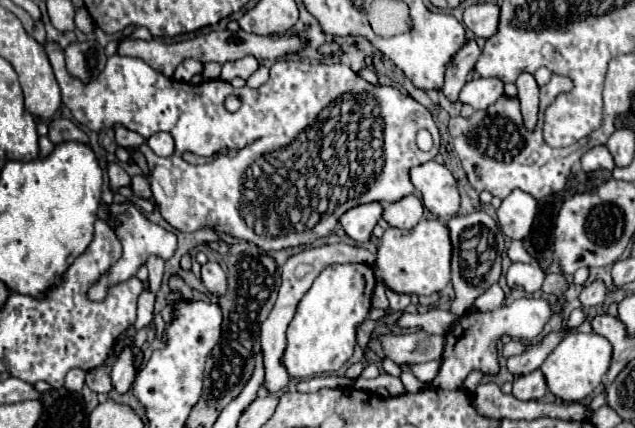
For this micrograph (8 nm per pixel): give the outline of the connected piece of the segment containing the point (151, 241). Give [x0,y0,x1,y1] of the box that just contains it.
[89,204,177,300]

